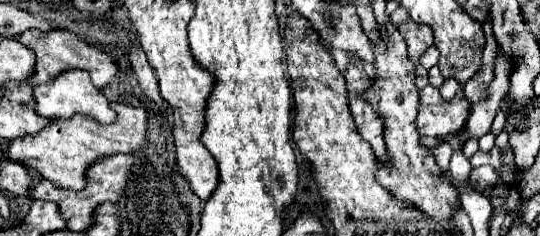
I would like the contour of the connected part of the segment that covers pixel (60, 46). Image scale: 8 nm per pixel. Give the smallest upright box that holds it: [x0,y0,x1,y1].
[17,29,119,89]

